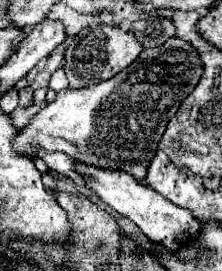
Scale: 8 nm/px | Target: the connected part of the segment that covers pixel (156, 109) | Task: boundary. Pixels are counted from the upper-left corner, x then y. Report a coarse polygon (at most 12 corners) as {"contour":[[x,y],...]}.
{"contour":[[172,37],[104,83],[60,91],[16,147],[142,181],[198,85]]}

